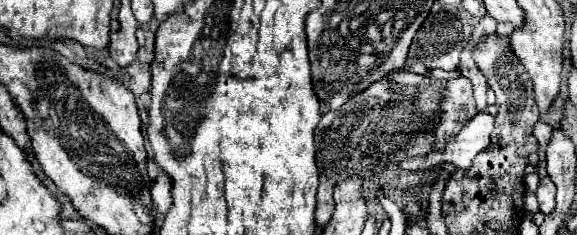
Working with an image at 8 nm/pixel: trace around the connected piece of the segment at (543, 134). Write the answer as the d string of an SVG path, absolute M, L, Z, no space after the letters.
M538 121L538 123L536 123L536 131L534 131L534 135L536 135L538 141L542 141L542 145L546 145L546 143L552 139L552 131L554 131L554 127L546 125L544 121Z

